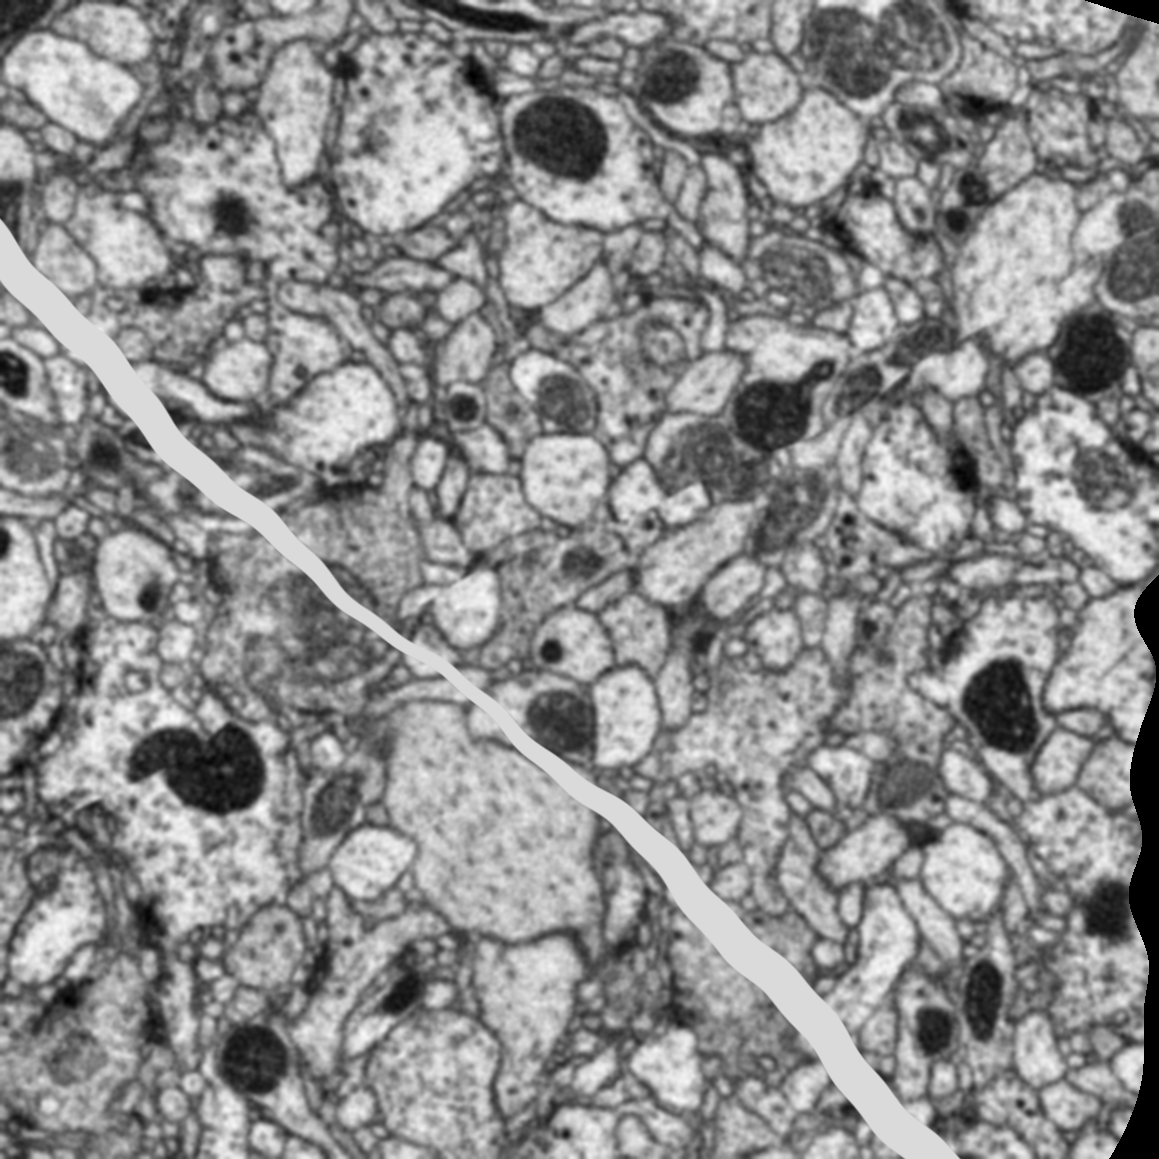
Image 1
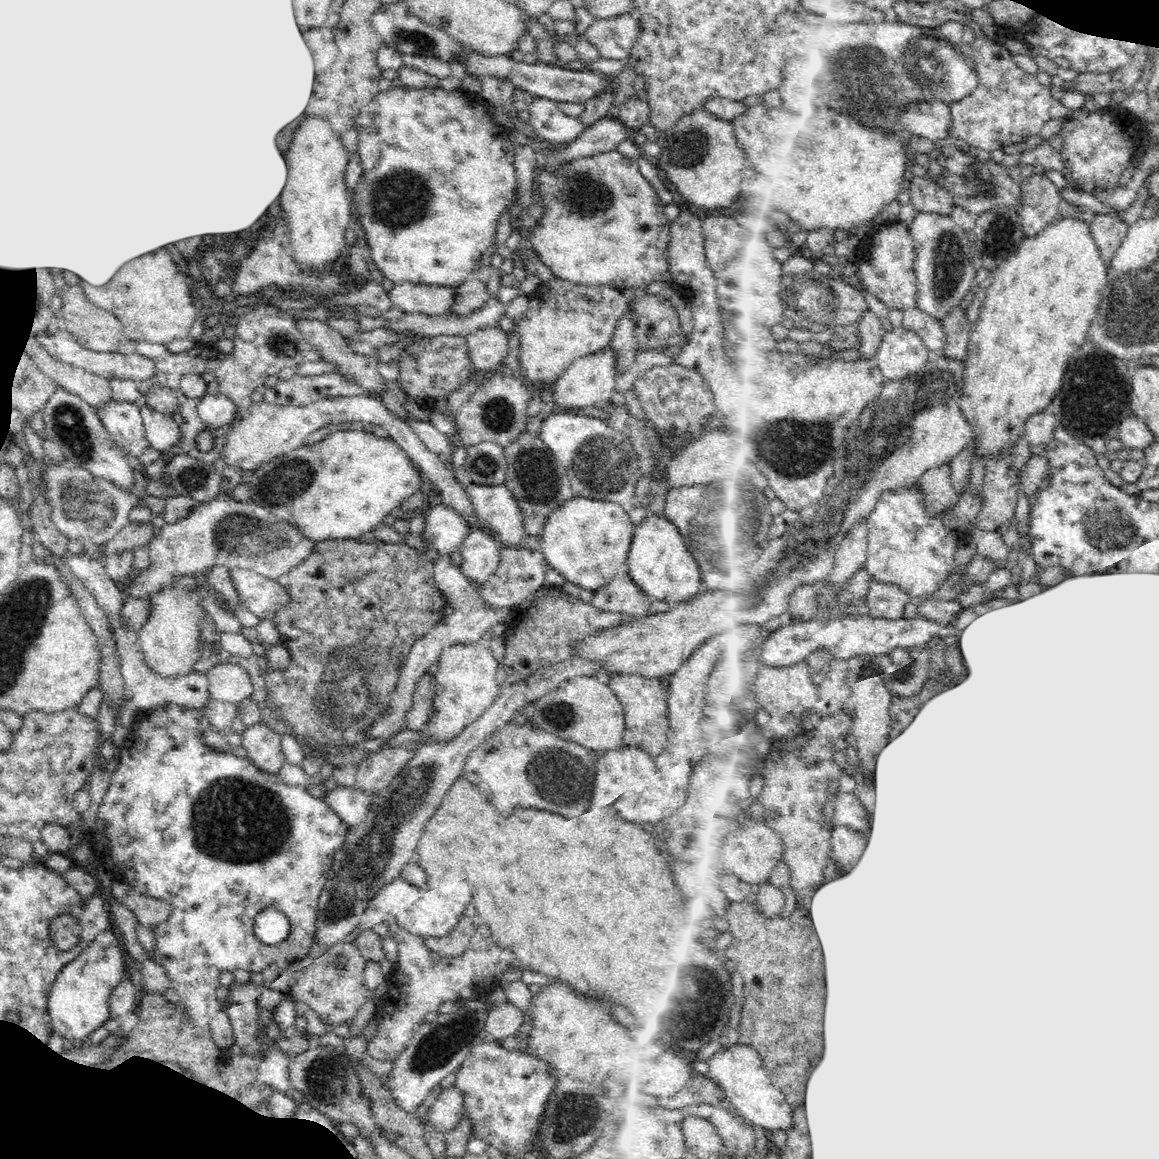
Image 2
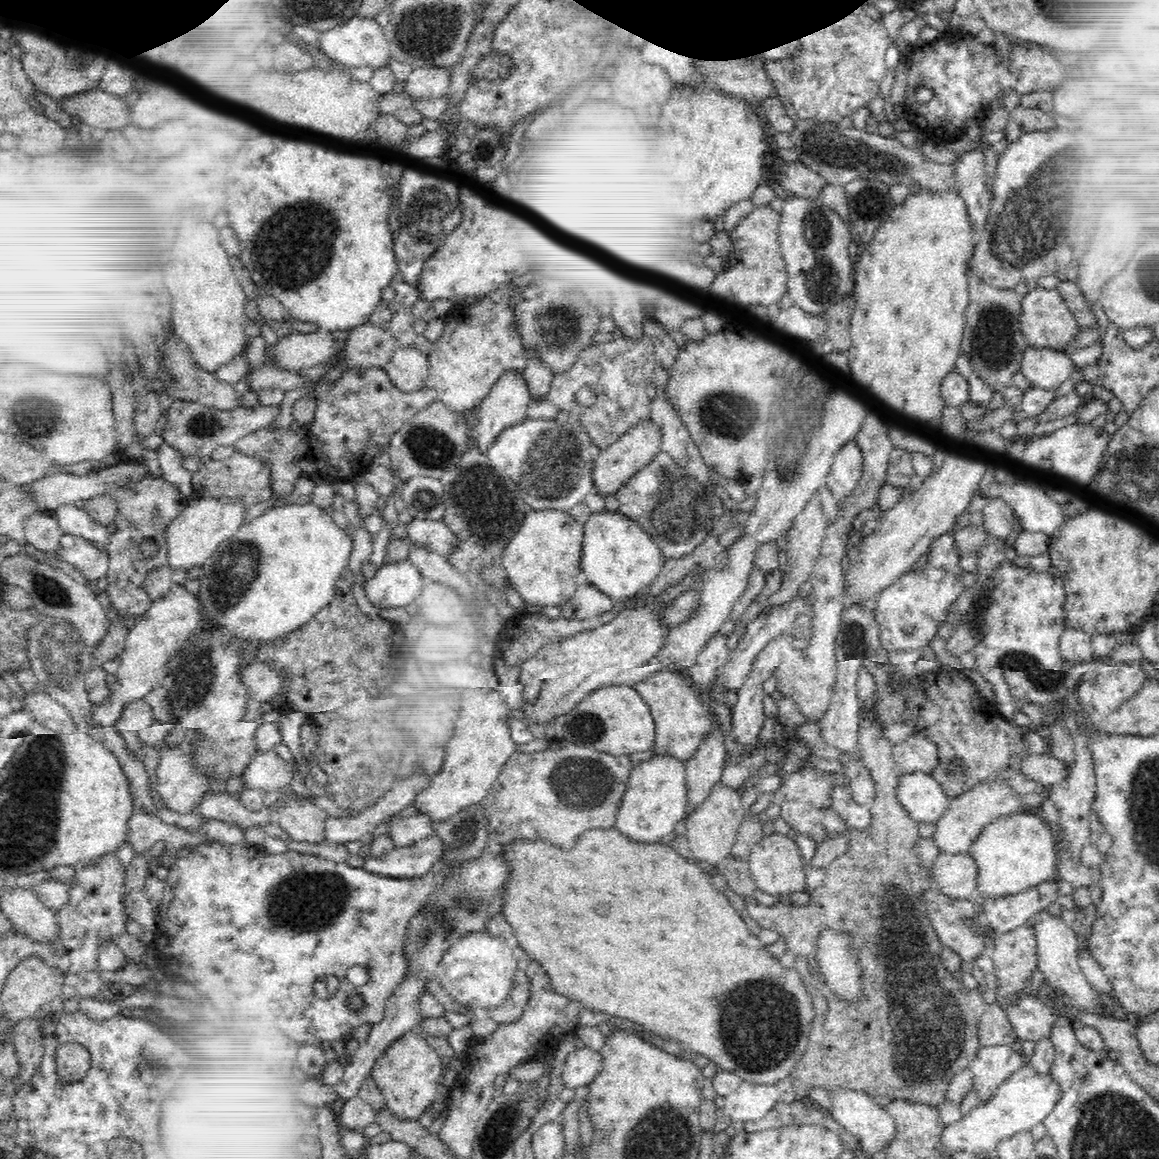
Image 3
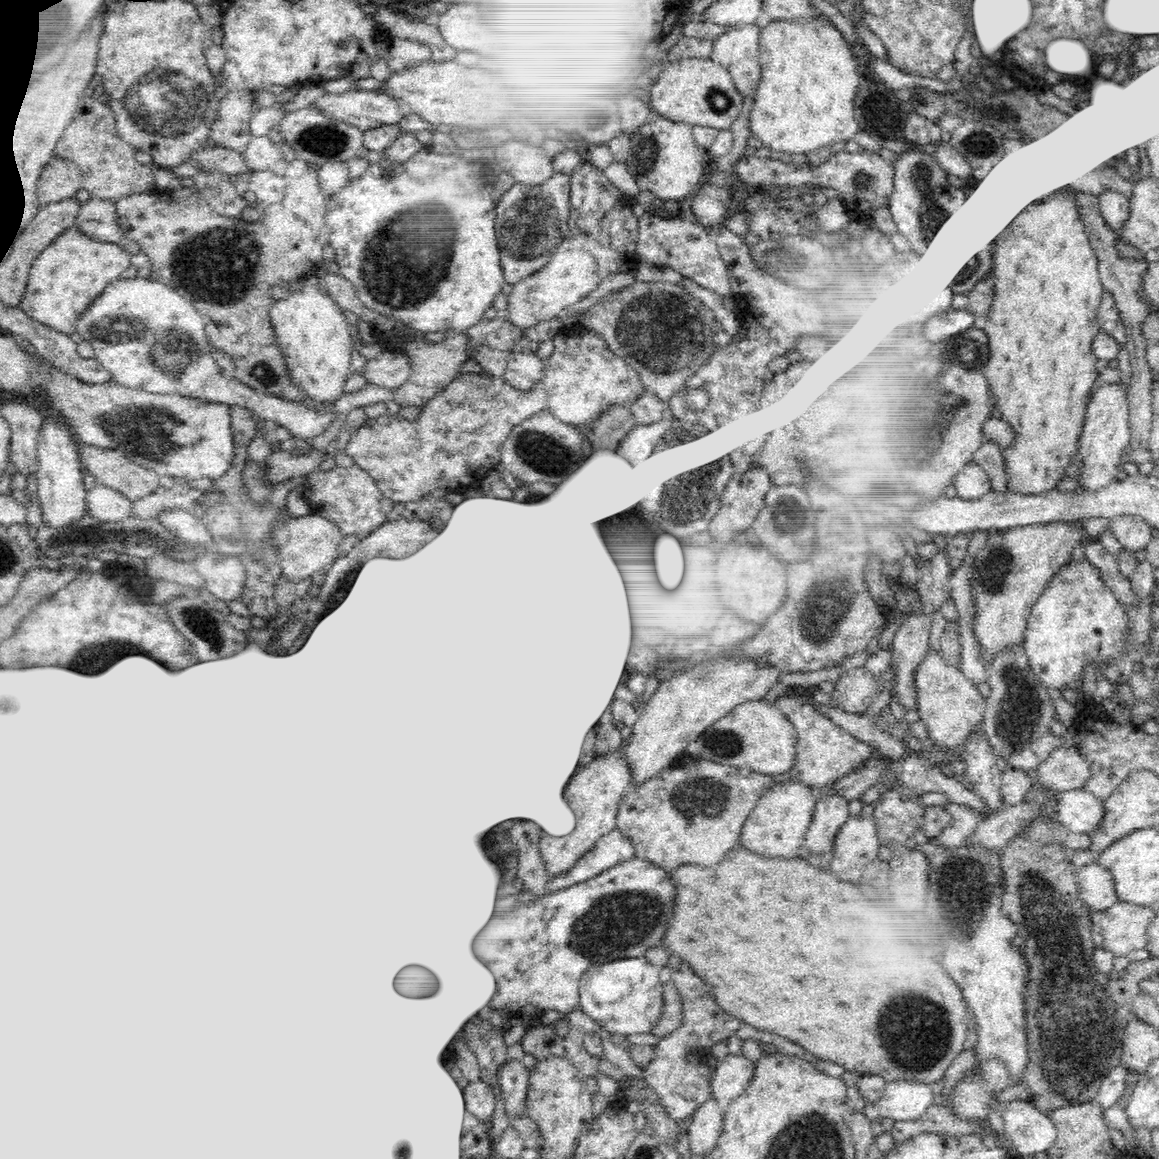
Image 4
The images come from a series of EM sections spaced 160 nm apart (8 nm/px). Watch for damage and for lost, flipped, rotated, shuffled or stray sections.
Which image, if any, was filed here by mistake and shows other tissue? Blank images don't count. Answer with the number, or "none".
none

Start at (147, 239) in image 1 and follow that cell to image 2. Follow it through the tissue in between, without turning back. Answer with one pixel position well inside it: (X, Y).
(136, 279)

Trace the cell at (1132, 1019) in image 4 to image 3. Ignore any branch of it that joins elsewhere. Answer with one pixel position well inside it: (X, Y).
(994, 1064)

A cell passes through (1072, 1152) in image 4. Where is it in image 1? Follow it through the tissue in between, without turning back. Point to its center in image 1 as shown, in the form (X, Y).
(740, 1132)

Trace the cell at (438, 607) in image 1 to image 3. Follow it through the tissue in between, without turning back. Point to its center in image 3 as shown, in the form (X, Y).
(481, 743)

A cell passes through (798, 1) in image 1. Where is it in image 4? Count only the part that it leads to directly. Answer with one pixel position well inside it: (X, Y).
(738, 49)

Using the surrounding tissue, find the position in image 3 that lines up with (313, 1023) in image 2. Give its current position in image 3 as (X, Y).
(387, 1111)

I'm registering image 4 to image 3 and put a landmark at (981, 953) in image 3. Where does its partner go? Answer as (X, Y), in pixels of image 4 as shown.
(1124, 950)

